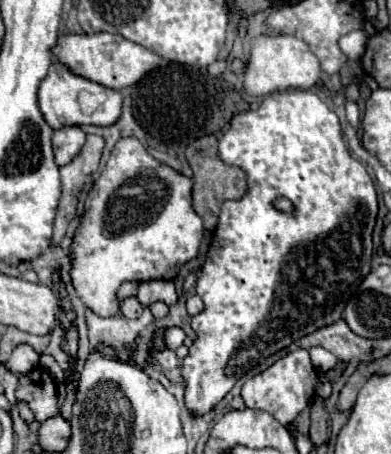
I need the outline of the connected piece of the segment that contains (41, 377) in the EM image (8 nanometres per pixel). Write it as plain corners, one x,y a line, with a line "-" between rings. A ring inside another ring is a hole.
36,368
32,373
20,376
16,390
20,400
27,400
33,410
35,420
39,423
43,423
48,417
54,417
58,413
56,385
45,369
-
20,390
33,390
33,399
32,397
30,399
28,394
26,398
26,391

